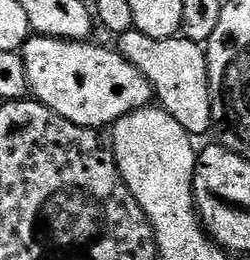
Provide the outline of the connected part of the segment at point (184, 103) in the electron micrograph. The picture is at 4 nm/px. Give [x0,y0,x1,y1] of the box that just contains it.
[116,31,213,138]

